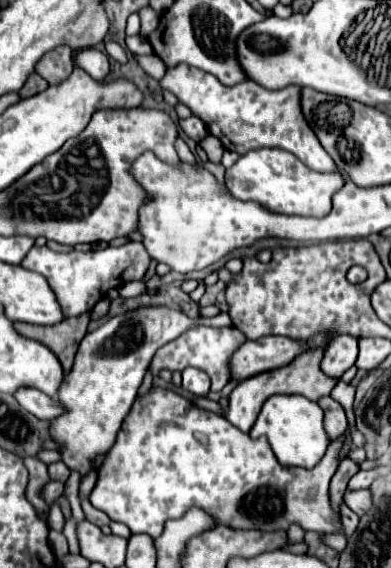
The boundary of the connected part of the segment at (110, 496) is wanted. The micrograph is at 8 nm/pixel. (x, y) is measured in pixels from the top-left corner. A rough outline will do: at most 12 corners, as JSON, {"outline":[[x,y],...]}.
{"outline":[[172,390],[136,398],[90,502],[132,534],[218,526],[334,534],[314,468]]}

